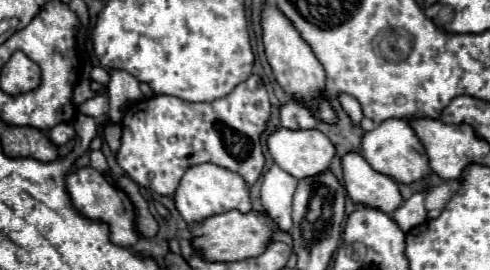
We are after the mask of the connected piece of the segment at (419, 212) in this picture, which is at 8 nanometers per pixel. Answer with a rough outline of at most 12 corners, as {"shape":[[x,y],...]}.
{"shape":[[427,191],[413,193],[393,213],[407,233],[427,221]]}

